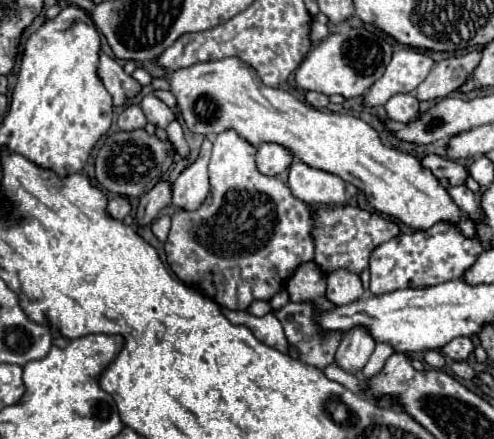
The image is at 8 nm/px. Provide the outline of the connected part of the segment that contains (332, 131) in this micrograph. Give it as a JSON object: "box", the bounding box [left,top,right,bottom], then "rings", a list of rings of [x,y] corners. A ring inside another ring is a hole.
{"box":[167,58,477,238],"rings":[[[223,58],[167,72],[167,80],[183,120],[193,134],[213,132],[213,136],[217,136],[235,130],[251,146],[263,142],[279,144],[287,148],[295,160],[351,182],[365,194],[367,204],[375,212],[387,214],[411,230],[429,230],[437,222],[447,222],[457,226],[465,238],[477,238],[473,220],[459,210],[439,178],[435,178],[419,158],[385,146],[379,132],[367,122],[349,114],[315,110],[285,90],[269,88],[259,80],[255,70],[239,58]]]}

